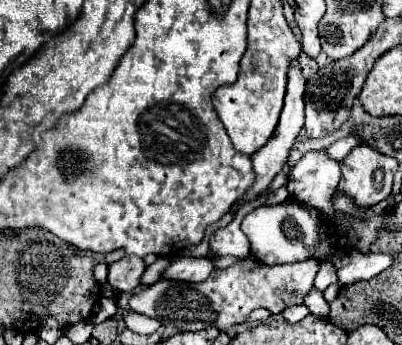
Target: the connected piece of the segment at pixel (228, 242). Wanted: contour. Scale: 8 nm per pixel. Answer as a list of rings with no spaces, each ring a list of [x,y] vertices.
[[[267,194],[262,195],[256,201],[241,206],[236,214],[236,219],[228,227],[218,229],[212,235],[210,249],[212,249],[214,255],[232,255],[236,259],[248,259],[250,257],[250,241],[248,241],[248,237],[240,229],[242,217],[256,207],[264,205],[266,199]]]

